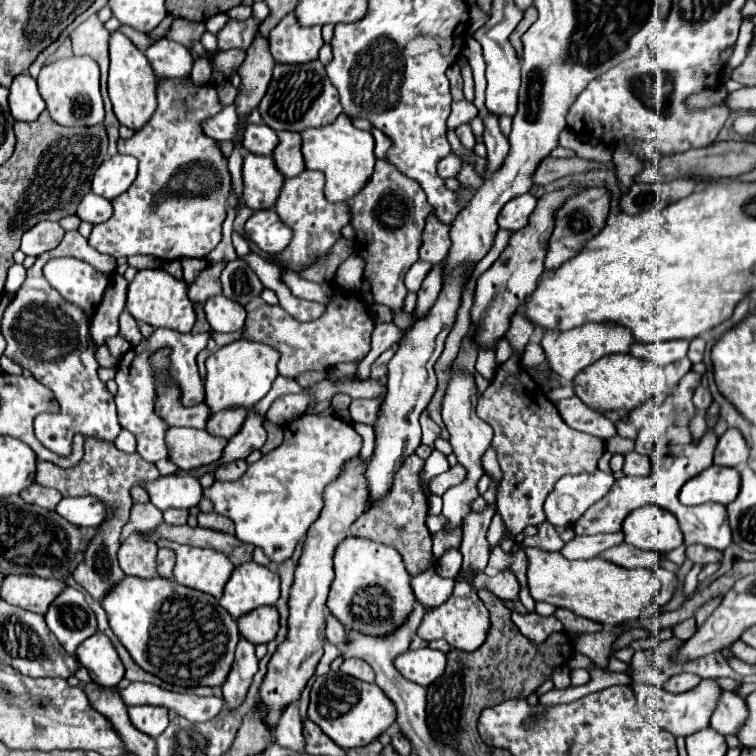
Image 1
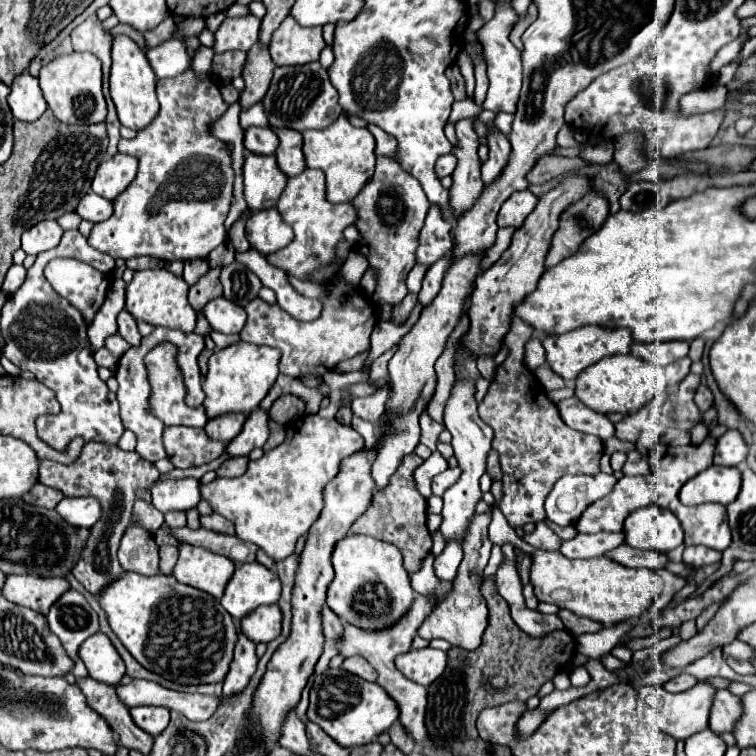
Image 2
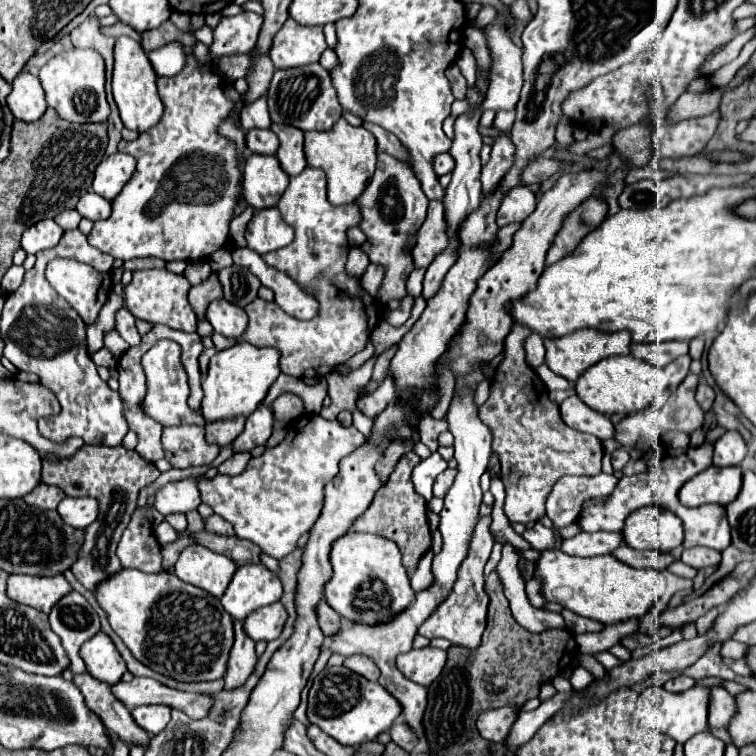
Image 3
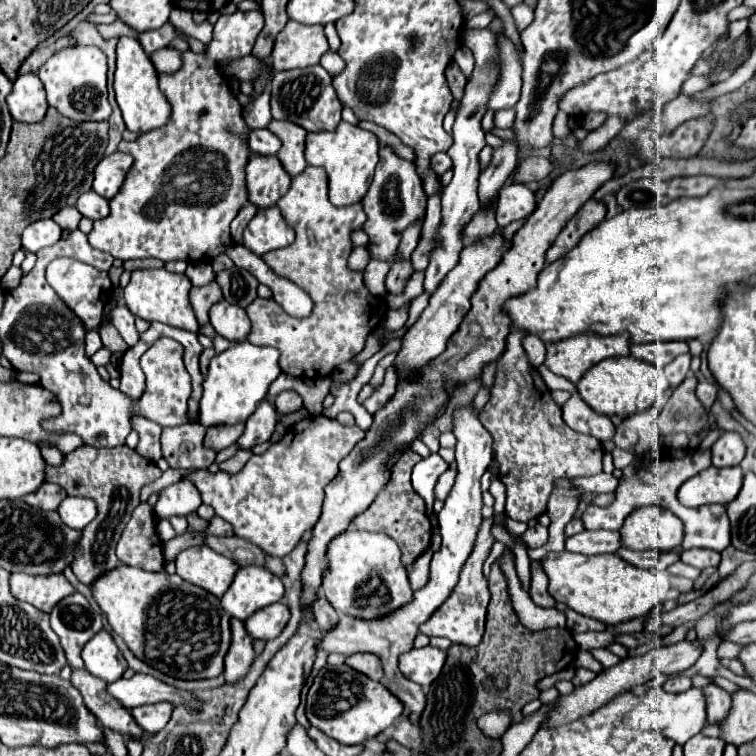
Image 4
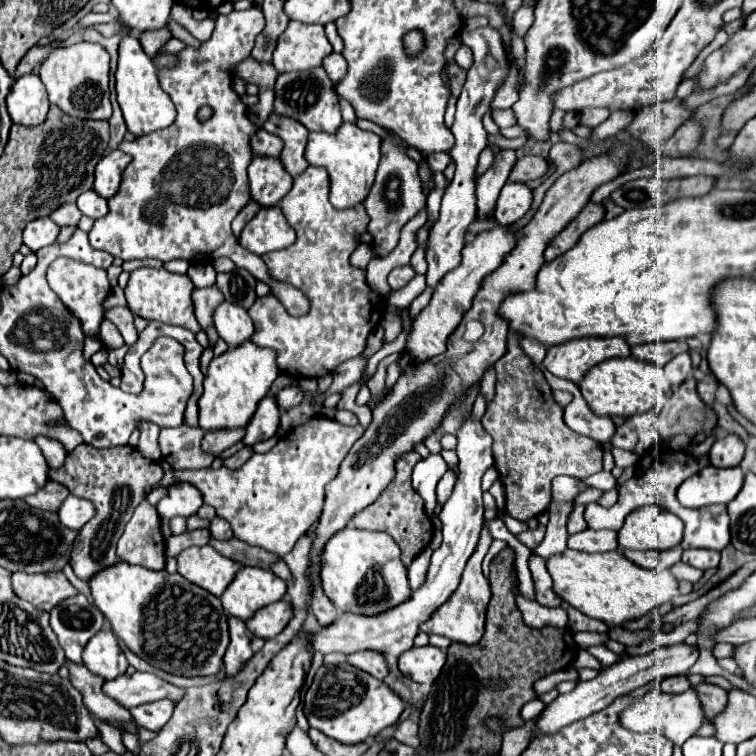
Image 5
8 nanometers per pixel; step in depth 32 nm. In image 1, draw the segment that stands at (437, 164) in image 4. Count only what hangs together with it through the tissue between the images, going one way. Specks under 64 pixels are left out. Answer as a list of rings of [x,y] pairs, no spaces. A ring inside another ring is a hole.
[[[448,154],[438,162],[438,176],[440,178],[452,178],[456,174],[456,168],[460,168],[460,158],[454,154]]]

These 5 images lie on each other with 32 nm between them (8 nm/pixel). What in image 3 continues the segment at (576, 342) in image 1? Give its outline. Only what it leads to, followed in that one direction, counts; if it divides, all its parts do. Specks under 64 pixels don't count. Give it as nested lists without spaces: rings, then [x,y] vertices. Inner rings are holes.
[[[580,330],[580,332],[574,332],[570,336],[564,336],[564,338],[556,338],[556,340],[544,340],[544,346],[546,346],[546,366],[570,380],[570,382],[576,382],[590,366],[594,366],[596,362],[608,358],[608,356],[618,356],[618,354],[630,354],[630,332],[614,332],[614,334],[602,334],[598,330]]]

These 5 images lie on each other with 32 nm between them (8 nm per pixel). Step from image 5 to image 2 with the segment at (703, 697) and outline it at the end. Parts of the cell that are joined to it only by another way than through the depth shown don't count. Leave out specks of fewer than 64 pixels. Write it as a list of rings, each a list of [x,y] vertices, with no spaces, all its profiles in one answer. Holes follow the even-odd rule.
[[[716,690],[710,710],[710,728],[714,732],[730,732],[736,718],[740,718],[740,698],[728,690]]]

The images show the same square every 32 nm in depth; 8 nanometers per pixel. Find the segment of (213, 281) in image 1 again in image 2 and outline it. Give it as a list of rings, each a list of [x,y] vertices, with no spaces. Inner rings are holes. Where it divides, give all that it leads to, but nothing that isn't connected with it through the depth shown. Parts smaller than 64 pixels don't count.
[[[220,268],[208,270],[208,274],[198,280],[198,284],[190,286],[188,300],[190,300],[190,306],[192,306],[196,312],[202,312],[204,306],[206,306],[212,298],[220,298],[220,296],[222,296],[222,288],[220,288],[218,274],[220,274]]]

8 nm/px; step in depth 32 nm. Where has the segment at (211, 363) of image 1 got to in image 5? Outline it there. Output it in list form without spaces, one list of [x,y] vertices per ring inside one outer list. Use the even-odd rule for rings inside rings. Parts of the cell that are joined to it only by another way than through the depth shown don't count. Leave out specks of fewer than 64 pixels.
[[[244,342],[238,348],[226,350],[210,362],[208,376],[204,380],[204,394],[200,406],[200,428],[210,430],[236,430],[246,428],[256,412],[258,402],[270,392],[272,382],[278,378],[276,352],[272,348],[260,348],[252,342]]]

